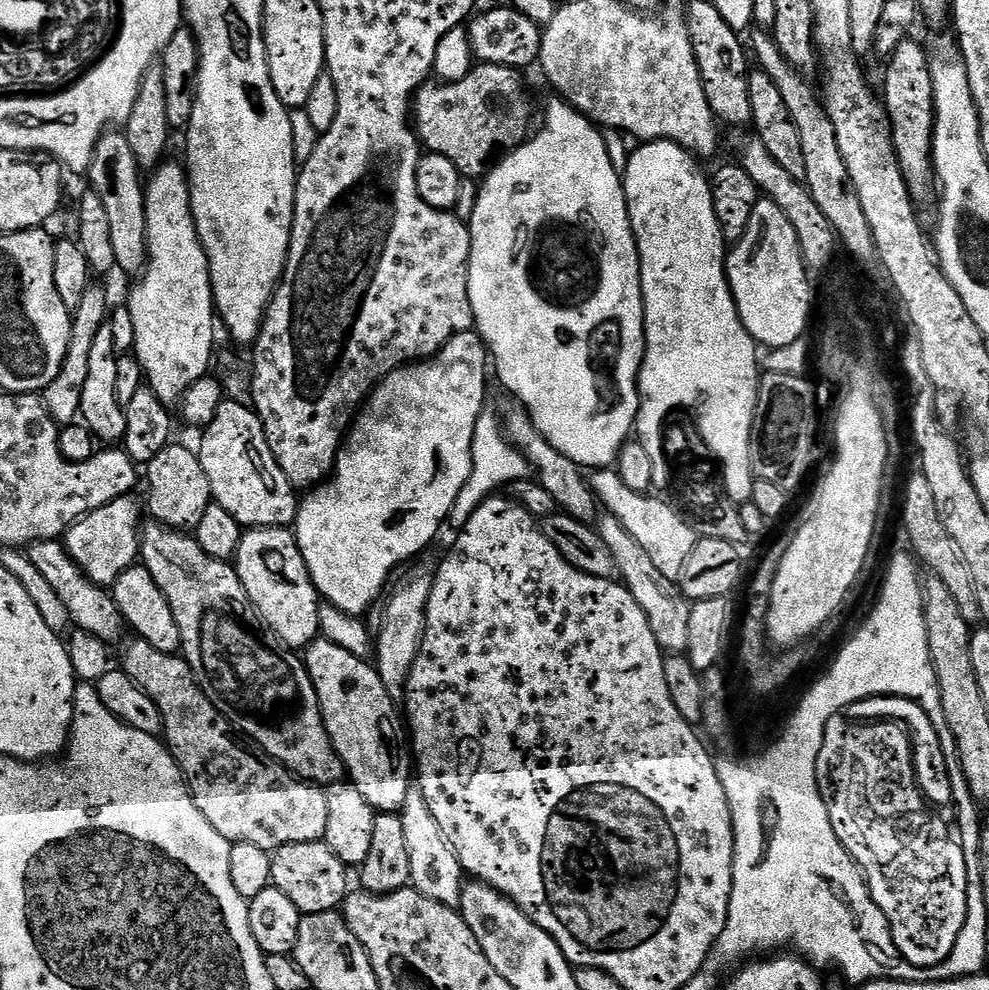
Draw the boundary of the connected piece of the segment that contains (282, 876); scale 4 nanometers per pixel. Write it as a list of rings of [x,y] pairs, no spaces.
[[[323,840],[294,842],[276,849],[272,857],[271,887],[282,890],[304,916],[337,911],[348,897],[349,869]]]

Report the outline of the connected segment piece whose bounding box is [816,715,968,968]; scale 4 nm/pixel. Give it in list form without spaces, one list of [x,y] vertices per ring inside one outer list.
[[[843,715],[830,718],[826,726],[826,734],[822,742],[822,750],[818,754],[816,763],[816,781],[820,787],[820,793],[824,799],[826,810],[830,814],[830,822],[834,826],[834,834],[842,842],[842,846],[852,855],[853,860],[860,865],[866,874],[868,889],[874,898],[874,902],[888,916],[888,925],[892,931],[892,941],[896,943],[906,962],[910,962],[916,968],[933,968],[938,966],[954,950],[958,934],[966,922],[966,910],[968,909],[968,875],[966,874],[966,858],[962,854],[962,846],[955,835],[948,833],[948,824],[940,816],[920,816],[926,809],[926,801],[920,795],[920,789],[916,786],[916,765],[914,763],[914,749],[909,733],[899,723],[895,722],[853,722]]]

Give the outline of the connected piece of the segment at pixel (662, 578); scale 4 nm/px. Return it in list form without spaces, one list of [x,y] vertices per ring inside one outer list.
[[[607,514],[601,515],[594,527],[600,533],[602,542],[610,546],[610,554],[614,554],[618,562],[619,579],[624,587],[630,590],[630,594],[634,594],[634,602],[642,606],[642,614],[646,614],[646,622],[650,622],[650,630],[654,630],[654,638],[660,649],[668,654],[687,653],[692,604],[680,591],[677,581],[666,578],[666,574],[662,574],[662,570],[654,566],[650,554],[642,550],[639,542],[634,542],[634,534],[630,534],[630,530],[626,530],[626,526],[618,522],[618,518]]]

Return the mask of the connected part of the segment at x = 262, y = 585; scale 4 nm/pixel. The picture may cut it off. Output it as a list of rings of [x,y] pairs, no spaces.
[[[253,528],[240,537],[234,557],[240,584],[259,619],[278,639],[293,650],[307,649],[321,635],[318,610],[322,597],[308,573],[306,562],[288,528]]]

